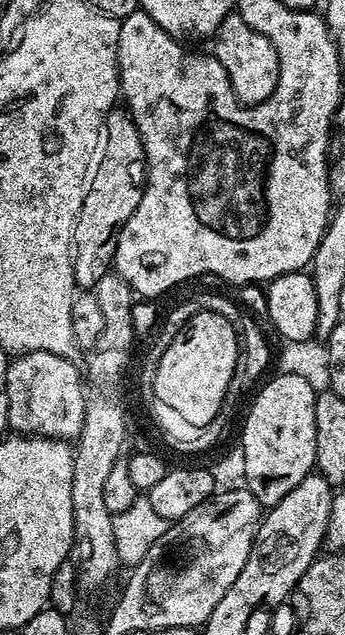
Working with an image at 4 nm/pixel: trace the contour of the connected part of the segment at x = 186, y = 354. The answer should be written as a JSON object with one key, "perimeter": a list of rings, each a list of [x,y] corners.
{"perimeter":[[[198,311],[183,326],[182,331],[168,344],[168,352],[160,356],[160,364],[153,369],[153,397],[168,404],[173,410],[180,412],[189,423],[206,427],[218,417],[222,401],[228,392],[229,381],[232,380],[233,370],[237,360],[237,334],[232,324],[216,311]]]}

